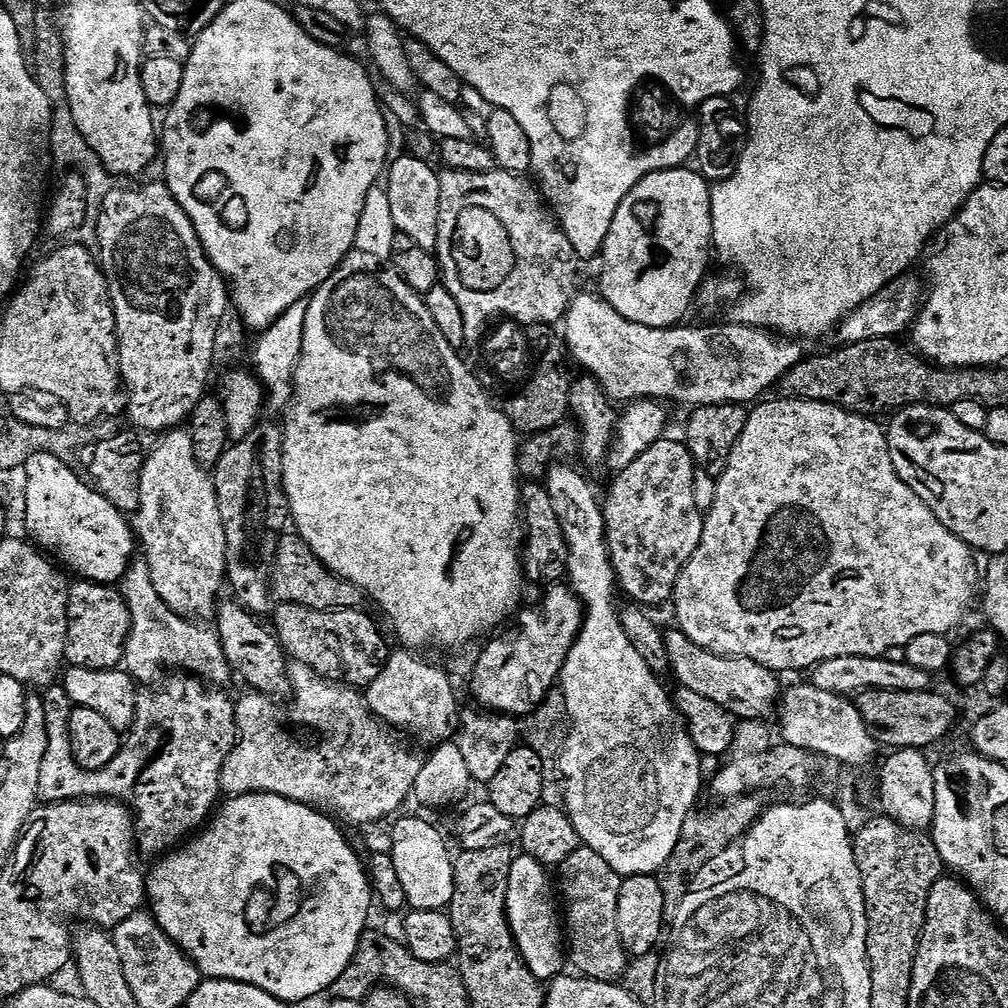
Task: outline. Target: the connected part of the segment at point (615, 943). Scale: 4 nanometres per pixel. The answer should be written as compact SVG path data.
M583 846L578 850L574 850L574 854L570 854L570 858L566 858L566 862L561 864L558 869L558 875L560 875L560 892L564 895L565 906L568 907L568 944L572 947L572 964L577 968L573 969L575 969L581 977L590 980L606 980L609 982L619 981L624 973L627 972L630 963L629 953L625 952L622 945L620 945L620 935L618 934L618 926L616 925L616 911L618 910L618 898L620 897L622 877L618 875L597 852Z

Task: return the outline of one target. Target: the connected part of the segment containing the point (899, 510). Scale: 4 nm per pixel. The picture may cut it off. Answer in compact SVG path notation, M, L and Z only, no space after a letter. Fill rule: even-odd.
M765 399L748 412L746 426L722 465L724 473L716 484L716 492L711 493L713 505L704 516L698 550L694 550L676 579L675 627L684 632L690 642L714 654L750 658L777 674L796 672L799 668L811 670L827 659L848 655L887 657L895 648L896 651L902 650L911 640L918 638L918 634L948 636L972 600L973 549L946 530L936 515L913 494L910 486L901 482L888 453L885 429L879 428L875 419L813 400L775 399Z

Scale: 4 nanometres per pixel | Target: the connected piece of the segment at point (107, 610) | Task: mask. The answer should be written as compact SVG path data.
M90 580L73 583L68 590L68 618L64 658L71 667L112 670L123 661L124 642L132 619L119 591Z

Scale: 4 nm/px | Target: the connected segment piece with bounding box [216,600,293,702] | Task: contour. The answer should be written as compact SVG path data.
M224 601L217 607L216 633L222 642L223 653L233 673L248 684L251 691L257 691L277 702L285 701L293 695L288 658L280 641L268 629L257 624L259 622L248 610L238 602Z

